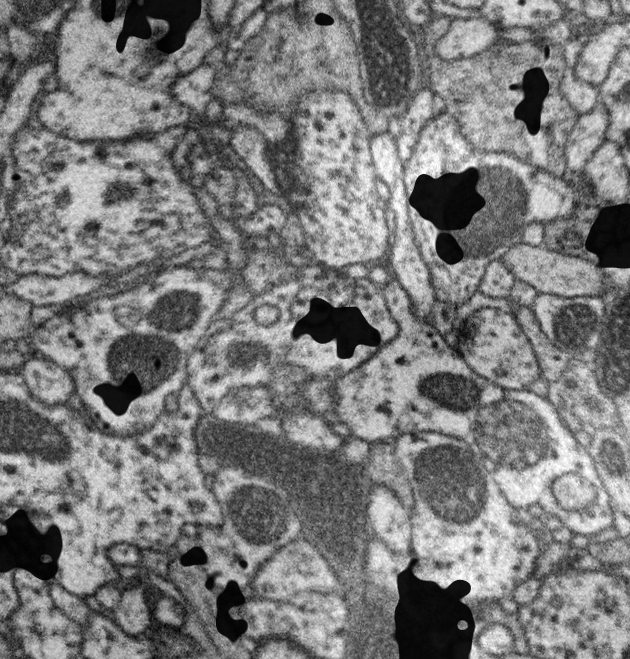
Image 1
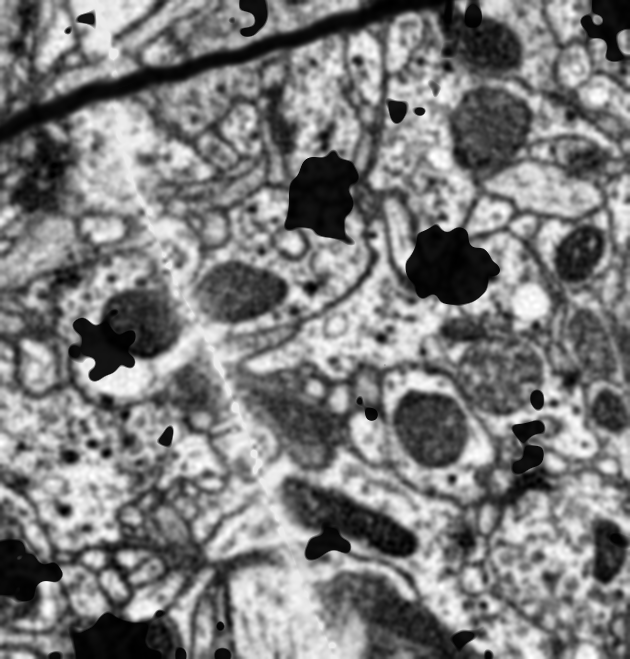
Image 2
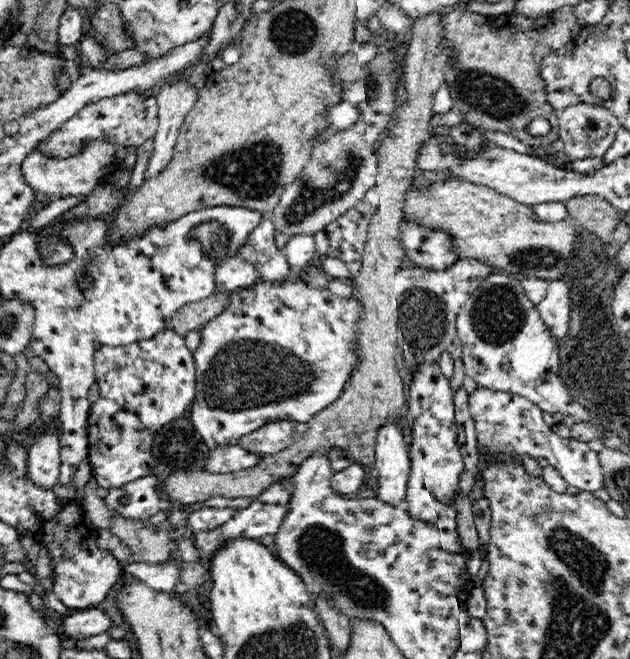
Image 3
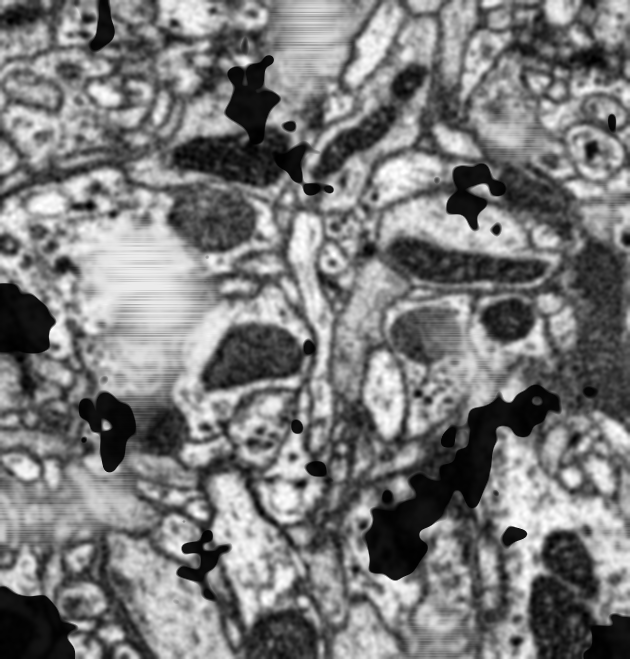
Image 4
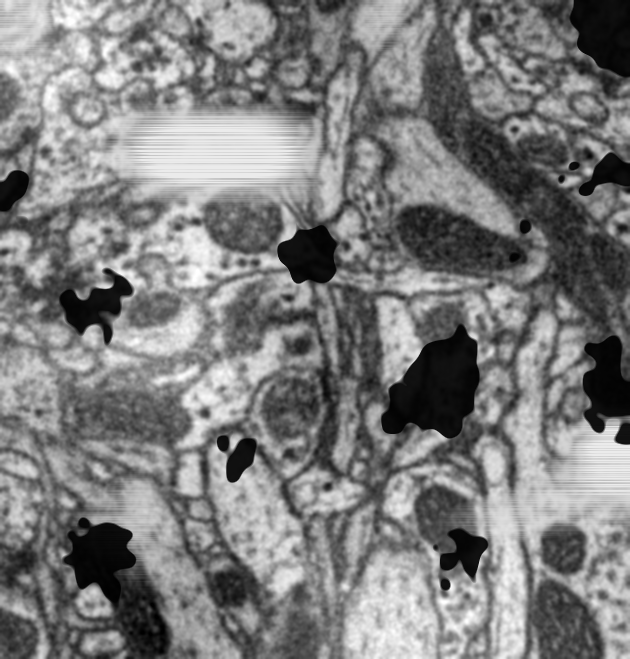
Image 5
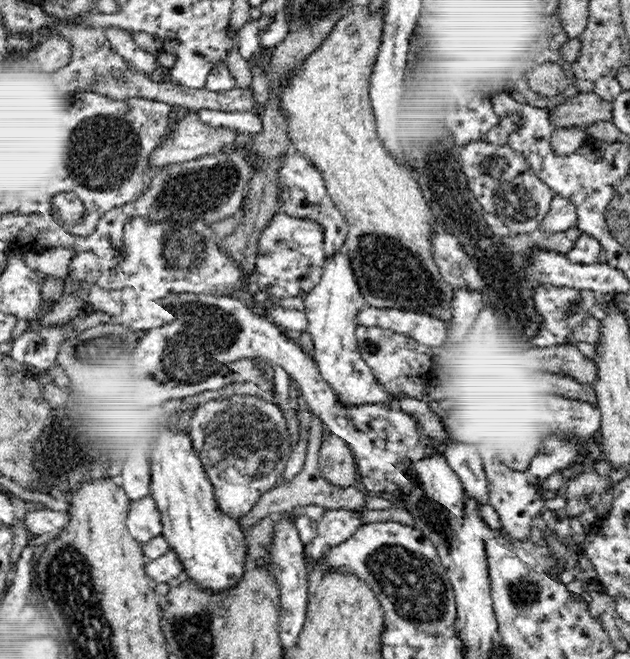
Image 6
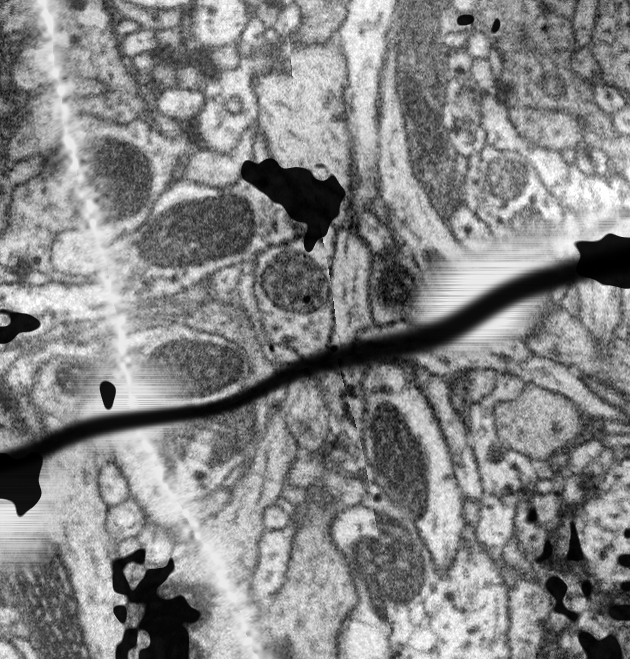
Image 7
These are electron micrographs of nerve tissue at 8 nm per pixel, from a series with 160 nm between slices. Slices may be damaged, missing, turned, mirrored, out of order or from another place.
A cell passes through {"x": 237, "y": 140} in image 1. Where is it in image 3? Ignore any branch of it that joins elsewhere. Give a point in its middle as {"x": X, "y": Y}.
{"x": 131, "y": 291}

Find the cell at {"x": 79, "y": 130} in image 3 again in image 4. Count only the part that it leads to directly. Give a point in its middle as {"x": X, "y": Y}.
{"x": 42, "y": 136}

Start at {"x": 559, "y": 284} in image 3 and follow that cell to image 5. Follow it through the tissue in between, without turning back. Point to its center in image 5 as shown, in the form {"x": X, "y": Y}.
{"x": 572, "y": 345}

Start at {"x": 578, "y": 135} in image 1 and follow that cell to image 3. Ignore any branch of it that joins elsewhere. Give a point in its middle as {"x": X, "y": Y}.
{"x": 586, "y": 130}

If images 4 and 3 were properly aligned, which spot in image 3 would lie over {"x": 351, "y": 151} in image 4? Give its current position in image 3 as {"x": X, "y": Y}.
{"x": 342, "y": 156}

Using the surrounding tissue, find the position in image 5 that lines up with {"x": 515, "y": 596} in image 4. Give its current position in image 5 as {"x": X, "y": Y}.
{"x": 521, "y": 591}

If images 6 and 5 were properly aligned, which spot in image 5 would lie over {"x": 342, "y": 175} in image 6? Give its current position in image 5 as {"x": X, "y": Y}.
{"x": 379, "y": 147}

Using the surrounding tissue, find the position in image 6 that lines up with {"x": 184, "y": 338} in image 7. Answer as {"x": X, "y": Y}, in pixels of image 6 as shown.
{"x": 179, "y": 303}

